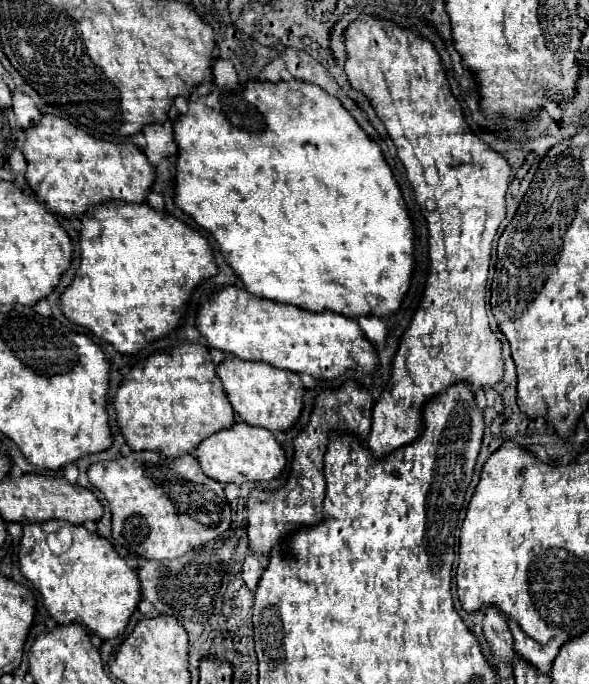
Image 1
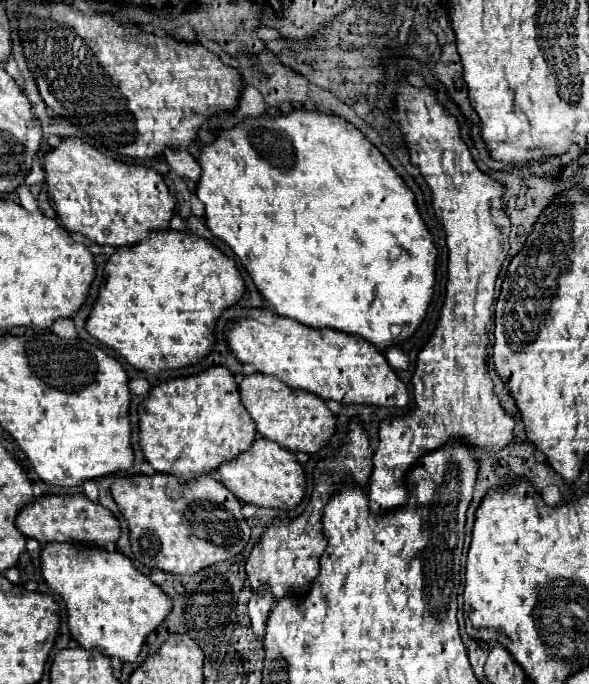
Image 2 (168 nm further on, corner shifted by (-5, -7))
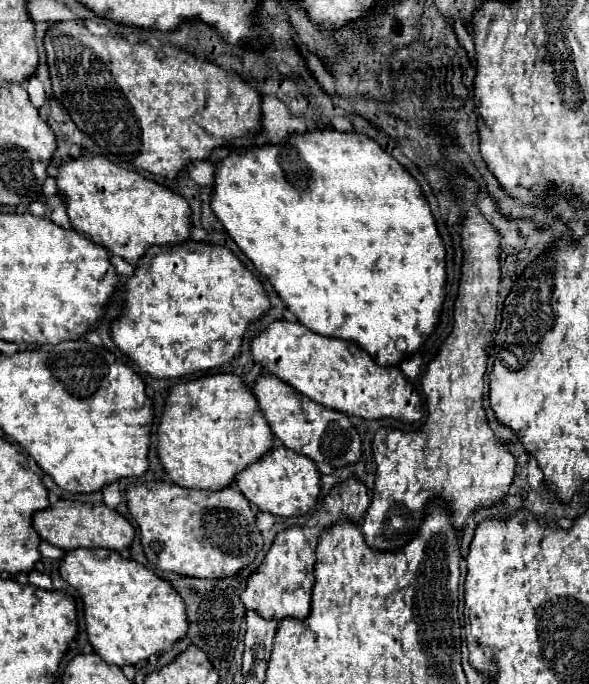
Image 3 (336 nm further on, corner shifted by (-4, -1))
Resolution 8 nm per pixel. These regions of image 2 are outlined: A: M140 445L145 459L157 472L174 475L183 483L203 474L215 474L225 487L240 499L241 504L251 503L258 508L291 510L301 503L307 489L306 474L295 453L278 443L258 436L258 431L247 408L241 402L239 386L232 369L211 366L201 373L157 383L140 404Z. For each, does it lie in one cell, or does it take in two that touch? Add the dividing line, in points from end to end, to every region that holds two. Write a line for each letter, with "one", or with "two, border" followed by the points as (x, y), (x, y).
A: two, border (258, 436), (249, 448), (241, 452), (234, 459), (223, 462), (215, 470), (215, 473)

